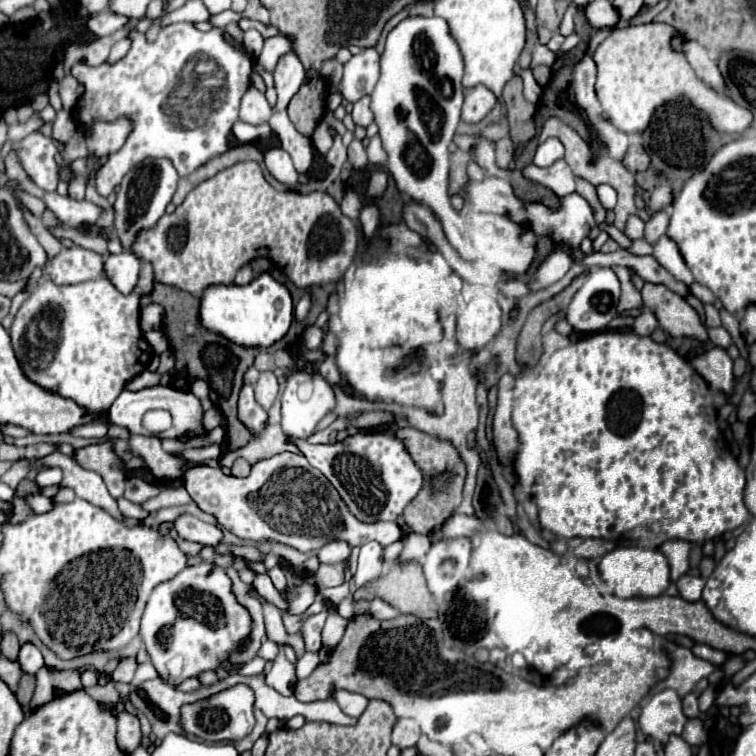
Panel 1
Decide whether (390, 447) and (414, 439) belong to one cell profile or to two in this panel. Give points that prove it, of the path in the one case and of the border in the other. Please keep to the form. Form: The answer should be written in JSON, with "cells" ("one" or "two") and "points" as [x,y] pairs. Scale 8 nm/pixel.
{"cells":"two","points":[[394,436],[401,440],[401,442],[404,442],[405,450],[408,450],[413,462],[417,463],[423,478]]}

